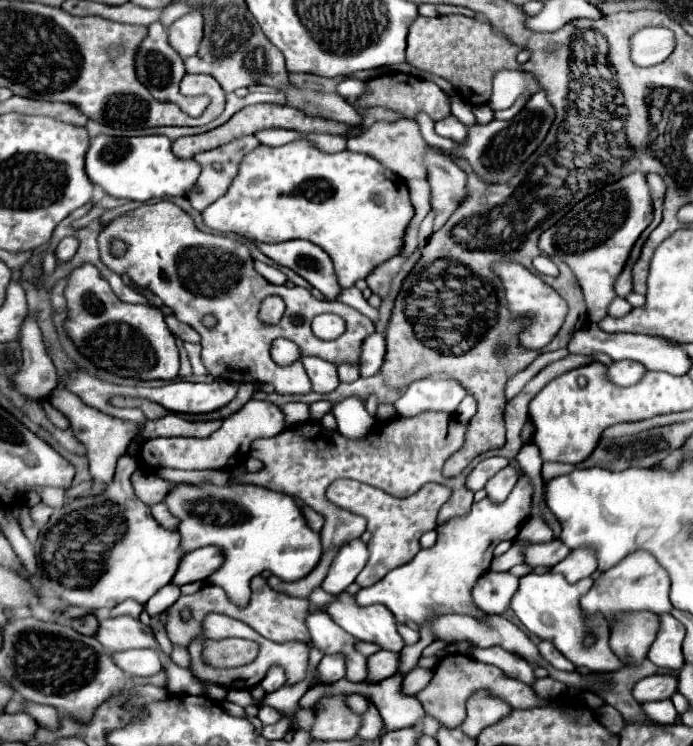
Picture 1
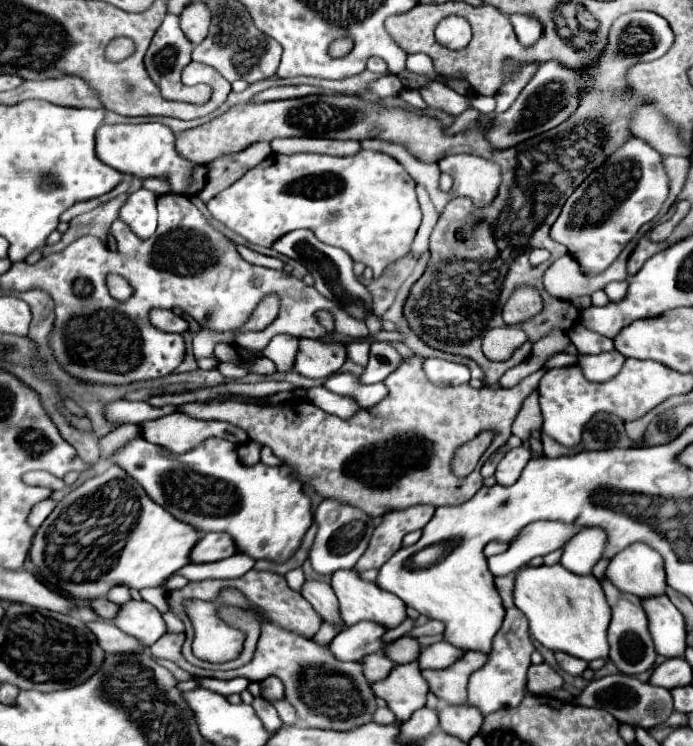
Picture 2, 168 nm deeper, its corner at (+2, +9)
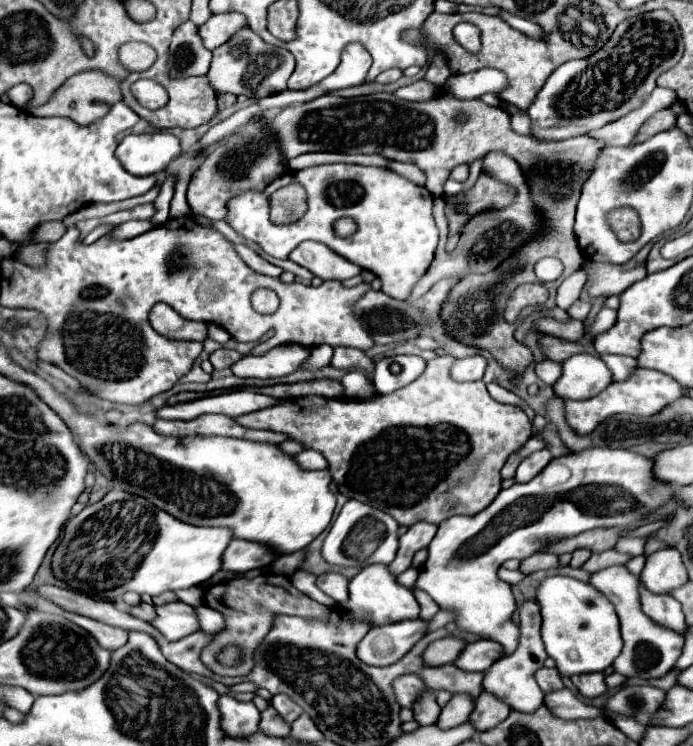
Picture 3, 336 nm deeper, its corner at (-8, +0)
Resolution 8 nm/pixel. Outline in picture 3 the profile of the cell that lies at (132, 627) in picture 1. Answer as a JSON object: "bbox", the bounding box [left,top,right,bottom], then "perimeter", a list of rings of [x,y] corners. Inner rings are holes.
{"bbox":[152,602,200,640],"perimeter":[[[170,602],[158,608],[158,618],[152,624],[166,636],[166,640],[180,640],[200,630],[196,608],[186,602]]]}

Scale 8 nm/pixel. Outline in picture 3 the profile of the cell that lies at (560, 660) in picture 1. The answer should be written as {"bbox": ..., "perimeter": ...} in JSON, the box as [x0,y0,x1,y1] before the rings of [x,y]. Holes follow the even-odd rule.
{"bbox":[572,672,608,698],"perimeter":[[[592,672],[592,674],[572,676],[572,682],[580,690],[582,696],[586,696],[586,698],[598,698],[598,696],[602,696],[608,690],[604,678],[606,676],[602,672]]]}

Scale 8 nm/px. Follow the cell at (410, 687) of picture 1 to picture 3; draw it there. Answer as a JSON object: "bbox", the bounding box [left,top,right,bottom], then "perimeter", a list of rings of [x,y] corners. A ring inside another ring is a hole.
{"bbox":[454,640,504,672],"perimeter":[[[478,640],[474,644],[468,644],[454,664],[458,668],[462,668],[462,670],[486,672],[502,656],[504,656],[502,646],[498,642],[494,642],[494,640]]]}

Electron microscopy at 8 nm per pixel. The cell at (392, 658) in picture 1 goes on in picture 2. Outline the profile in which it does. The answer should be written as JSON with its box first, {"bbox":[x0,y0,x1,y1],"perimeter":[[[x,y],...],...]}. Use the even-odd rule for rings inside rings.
{"bbox":[382,635,420,665],"perimeter":[[[404,635],[404,637],[400,637],[400,639],[396,639],[396,641],[388,643],[388,645],[384,645],[382,651],[384,651],[384,655],[386,655],[392,663],[404,665],[404,663],[408,663],[408,661],[416,661],[416,659],[418,659],[418,655],[420,655],[420,645],[418,645],[418,641],[416,641],[414,637]]]}

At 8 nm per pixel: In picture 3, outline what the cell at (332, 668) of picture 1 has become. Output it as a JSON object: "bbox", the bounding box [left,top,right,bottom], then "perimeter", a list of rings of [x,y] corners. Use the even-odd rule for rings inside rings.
{"bbox":[358,618,428,666],"perimeter":[[[422,618],[376,626],[358,644],[358,658],[370,666],[390,666],[398,662],[426,632],[428,622]]]}

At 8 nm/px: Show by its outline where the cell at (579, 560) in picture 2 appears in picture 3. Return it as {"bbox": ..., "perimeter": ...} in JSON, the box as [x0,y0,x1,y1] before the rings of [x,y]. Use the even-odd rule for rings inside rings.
{"bbox":[616,536,646,556],"perimeter":[[[626,536],[616,544],[616,550],[638,556],[638,554],[644,554],[644,544],[646,544],[646,538],[630,538],[630,536]]]}

